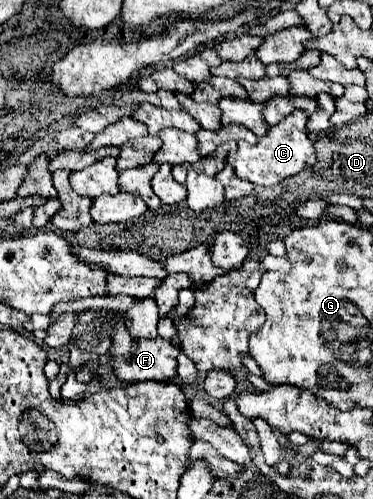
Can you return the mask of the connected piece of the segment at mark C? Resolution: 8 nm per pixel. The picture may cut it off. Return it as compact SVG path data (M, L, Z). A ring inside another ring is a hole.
M306 111L290 113L278 125L270 127L268 137L258 139L256 145L246 145L246 143L238 141L238 151L228 155L228 163L234 167L234 173L240 179L246 179L254 185L276 185L276 183L288 179L290 175L302 171L306 167L312 167L316 163L316 151L314 151L314 143L308 137L306 123L308 123Z

